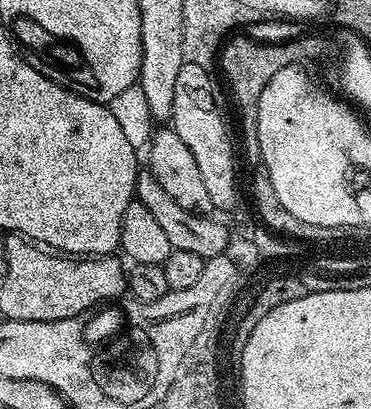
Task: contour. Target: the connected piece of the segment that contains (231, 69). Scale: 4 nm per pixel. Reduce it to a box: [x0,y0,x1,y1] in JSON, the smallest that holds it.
[219,34,329,104]

